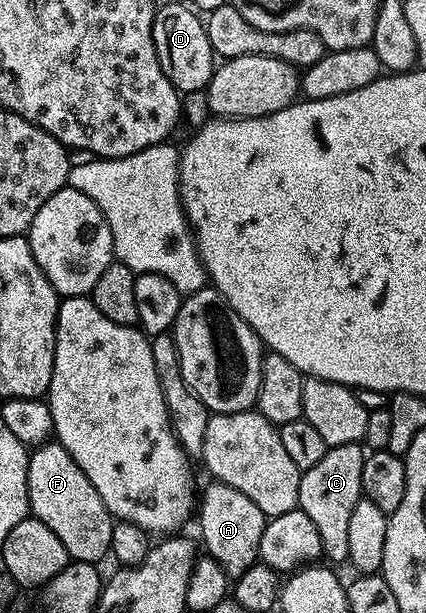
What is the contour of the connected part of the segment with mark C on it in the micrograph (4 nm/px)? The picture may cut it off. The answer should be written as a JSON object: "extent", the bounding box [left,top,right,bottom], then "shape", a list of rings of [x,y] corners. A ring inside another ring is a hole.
{"extent":[297,444,366,563],"shape":[[[360,444],[334,445],[326,448],[323,459],[319,459],[315,467],[304,470],[301,475],[297,504],[319,530],[322,554],[333,561],[345,563],[349,560],[347,530],[355,503],[363,500],[361,484],[366,456],[366,450]]]}

